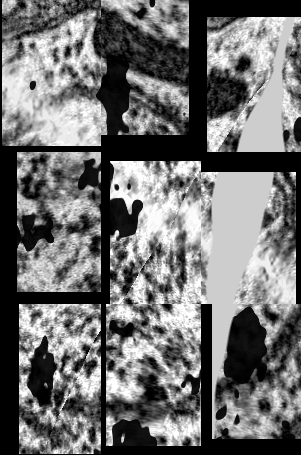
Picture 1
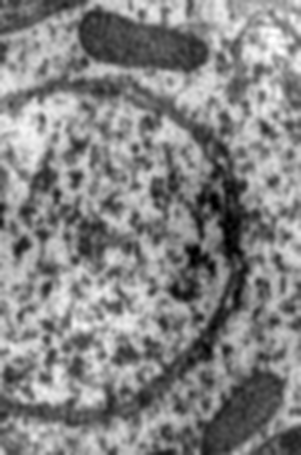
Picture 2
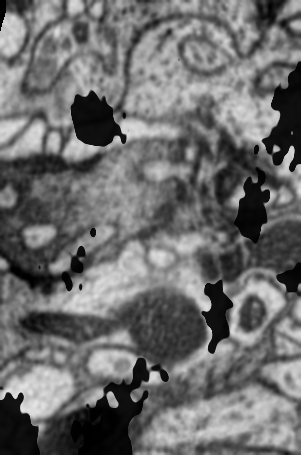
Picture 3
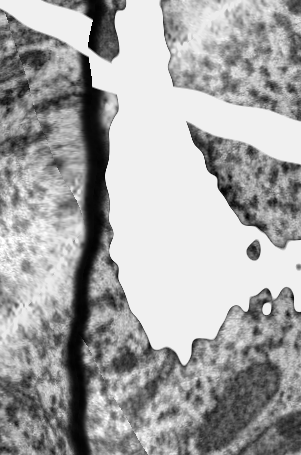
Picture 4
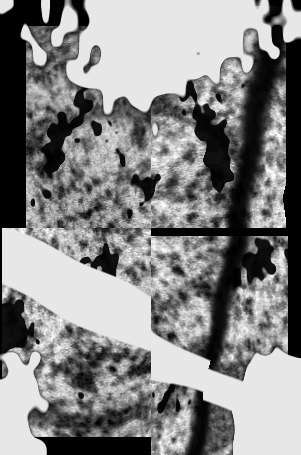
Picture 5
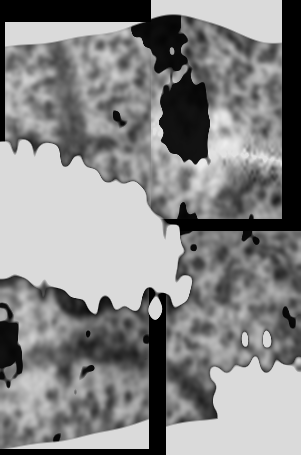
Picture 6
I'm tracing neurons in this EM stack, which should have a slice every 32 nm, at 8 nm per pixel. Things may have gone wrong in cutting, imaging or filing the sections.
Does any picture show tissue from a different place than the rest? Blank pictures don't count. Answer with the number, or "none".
3

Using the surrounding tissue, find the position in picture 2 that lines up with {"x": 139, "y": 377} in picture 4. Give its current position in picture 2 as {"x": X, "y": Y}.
{"x": 144, "y": 370}

